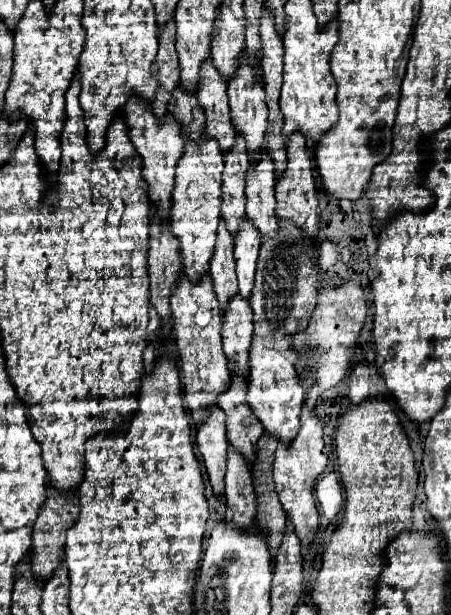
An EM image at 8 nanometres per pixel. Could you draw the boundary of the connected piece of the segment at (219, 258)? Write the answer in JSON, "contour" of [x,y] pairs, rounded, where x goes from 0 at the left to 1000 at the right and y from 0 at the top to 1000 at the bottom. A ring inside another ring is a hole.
{"contour":[[[488,358],[479,380],[479,403],[466,423],[466,449],[475,455],[475,475],[488,491],[488,504],[497,504],[506,485],[528,475],[528,455],[519,439],[519,387],[501,371],[501,361]]]}

